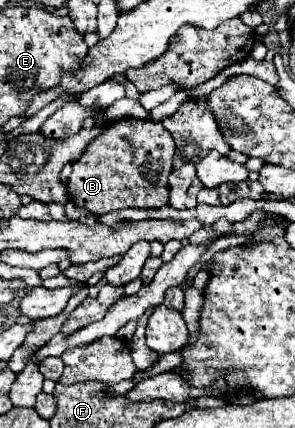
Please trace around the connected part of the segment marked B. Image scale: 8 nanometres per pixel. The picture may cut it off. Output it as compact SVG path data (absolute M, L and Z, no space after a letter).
M123 118L123 120L107 122L101 134L83 150L81 158L73 164L71 178L67 180L69 200L75 206L85 208L95 216L121 208L161 208L169 202L167 176L171 174L173 154L175 154L173 138L159 122L139 120L139 118Z

